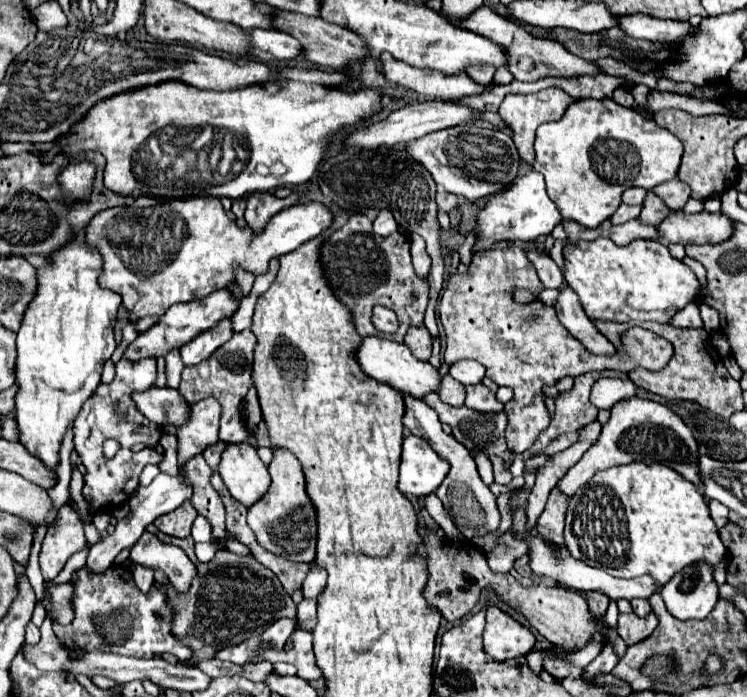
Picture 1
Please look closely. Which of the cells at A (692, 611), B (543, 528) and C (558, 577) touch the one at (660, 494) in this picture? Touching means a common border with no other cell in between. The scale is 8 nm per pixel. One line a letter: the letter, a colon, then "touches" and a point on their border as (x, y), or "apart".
A: touches (684, 568)
B: touches (563, 520)
C: touches (606, 571)

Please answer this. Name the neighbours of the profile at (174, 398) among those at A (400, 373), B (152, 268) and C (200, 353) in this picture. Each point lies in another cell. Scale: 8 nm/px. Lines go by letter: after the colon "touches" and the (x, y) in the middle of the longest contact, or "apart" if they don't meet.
A: apart
B: apart
C: apart

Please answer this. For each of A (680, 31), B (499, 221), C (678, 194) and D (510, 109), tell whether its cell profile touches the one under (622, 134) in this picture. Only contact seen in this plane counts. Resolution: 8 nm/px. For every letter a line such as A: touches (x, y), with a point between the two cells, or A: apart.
A: apart
B: touches (548, 194)
C: touches (663, 181)
D: touches (545, 123)

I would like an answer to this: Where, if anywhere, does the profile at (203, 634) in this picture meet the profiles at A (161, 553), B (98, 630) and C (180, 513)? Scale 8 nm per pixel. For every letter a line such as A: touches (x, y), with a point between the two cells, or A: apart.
A: touches (166, 574)
B: touches (170, 626)
C: touches (173, 535)

